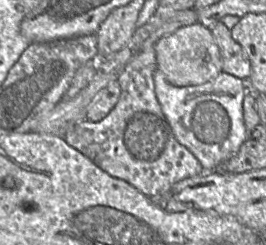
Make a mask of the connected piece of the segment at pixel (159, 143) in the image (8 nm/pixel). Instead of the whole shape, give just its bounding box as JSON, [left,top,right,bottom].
[63,45,205,199]

